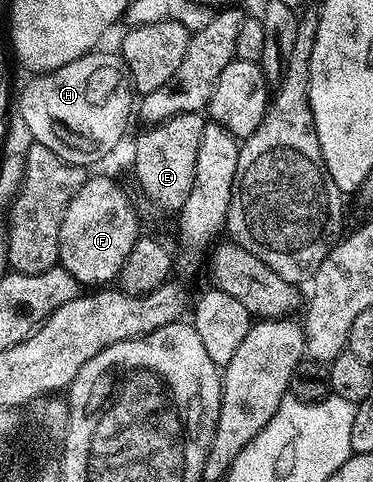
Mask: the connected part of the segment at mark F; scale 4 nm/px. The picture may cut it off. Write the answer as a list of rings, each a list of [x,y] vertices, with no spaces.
[[[97,176],[86,179],[85,185],[71,198],[67,210],[63,214],[63,222],[59,230],[59,264],[66,268],[77,279],[81,286],[105,286],[116,281],[121,272],[123,262],[127,262],[127,254],[131,254],[131,246],[139,238],[137,232],[137,212],[125,193],[121,184],[116,184],[109,176]]]

